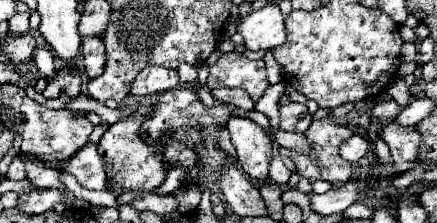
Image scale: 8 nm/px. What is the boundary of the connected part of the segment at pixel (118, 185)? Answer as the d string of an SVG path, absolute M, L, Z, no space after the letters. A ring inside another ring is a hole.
M128 117L112 123L108 131L102 135L98 143L100 155L106 159L108 175L112 177L112 191L152 191L160 187L166 181L168 175L168 163L164 159L164 153L160 149L154 149L146 145L146 141L140 137L144 117Z

